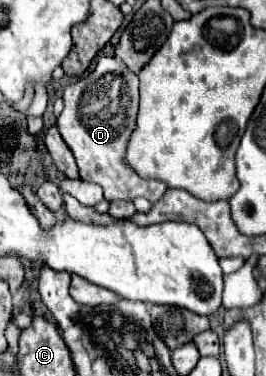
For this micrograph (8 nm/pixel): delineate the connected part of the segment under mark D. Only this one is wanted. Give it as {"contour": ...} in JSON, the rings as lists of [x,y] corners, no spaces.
{"contour":[[[100,57],[96,69],[92,73],[88,73],[86,77],[82,77],[80,81],[70,83],[64,89],[62,97],[64,97],[64,111],[60,113],[56,125],[58,125],[62,139],[66,141],[66,145],[72,149],[72,153],[76,157],[76,163],[80,169],[80,179],[100,185],[104,189],[104,197],[108,201],[114,201],[114,199],[132,201],[136,197],[146,197],[150,203],[156,203],[162,197],[162,193],[166,191],[166,185],[162,181],[138,177],[122,161],[128,137],[132,135],[132,129],[136,127],[136,123],[134,123],[136,109],[138,109],[138,77],[136,77],[136,73],[132,73],[122,61],[118,63],[114,57]]]}

